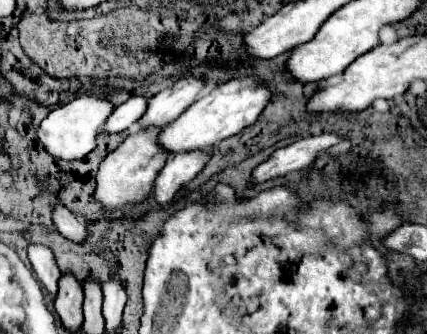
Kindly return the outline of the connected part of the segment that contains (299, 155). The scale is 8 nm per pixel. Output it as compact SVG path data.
M324 133L324 135L318 135L318 137L300 139L300 141L292 143L292 145L288 145L288 147L276 149L266 161L262 161L258 167L252 169L250 185L254 187L258 183L282 177L282 175L286 175L290 171L304 169L304 167L308 167L316 159L316 155L322 149L328 149L328 147L340 143L340 141L342 141L340 135Z

